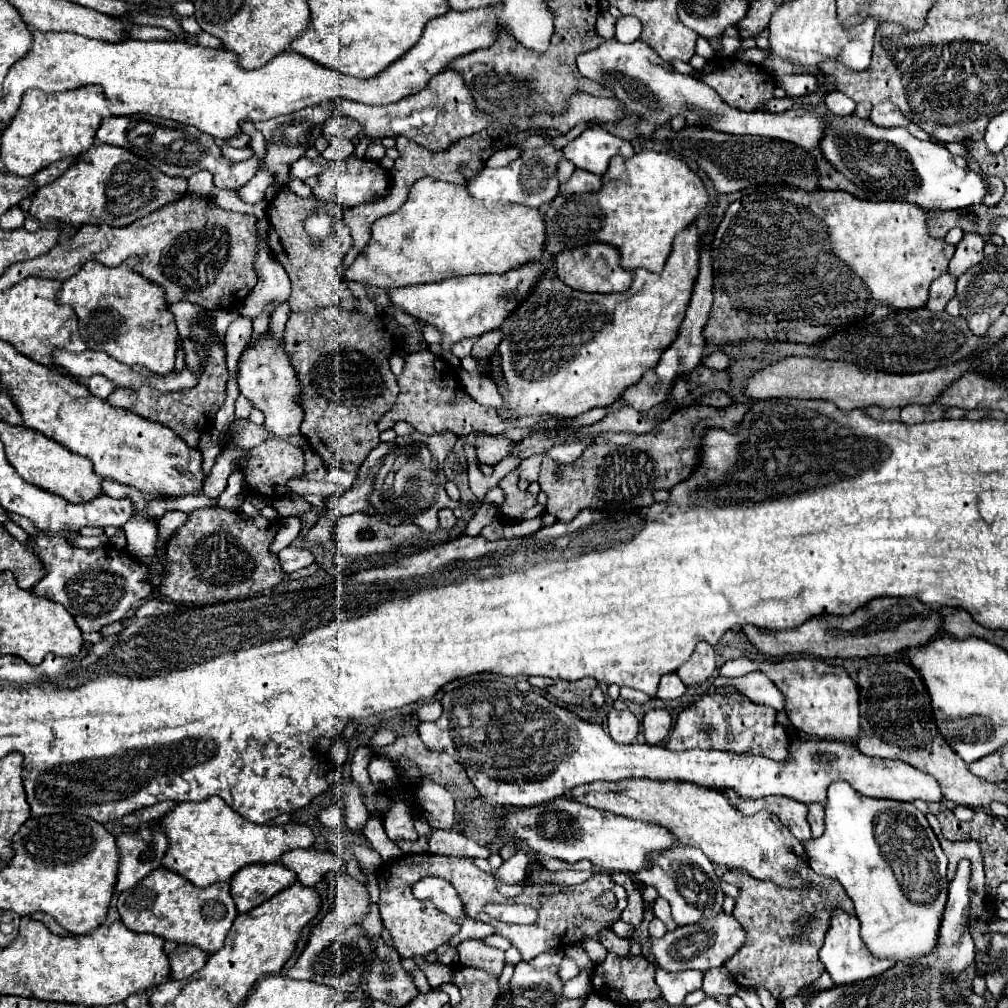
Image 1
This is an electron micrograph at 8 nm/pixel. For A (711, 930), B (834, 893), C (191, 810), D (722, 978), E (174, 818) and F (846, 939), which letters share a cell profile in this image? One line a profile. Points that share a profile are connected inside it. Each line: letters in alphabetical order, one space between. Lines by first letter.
A
B
C E
D
F

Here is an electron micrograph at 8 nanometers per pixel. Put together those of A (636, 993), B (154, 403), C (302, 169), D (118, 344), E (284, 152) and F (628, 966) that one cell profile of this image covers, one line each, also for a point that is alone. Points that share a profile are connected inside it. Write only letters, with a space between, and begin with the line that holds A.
A F
B
C
D
E

